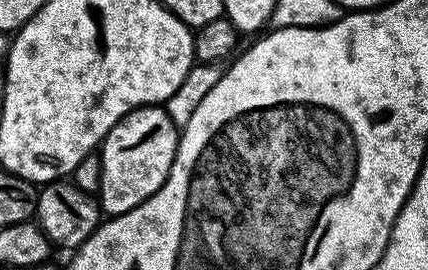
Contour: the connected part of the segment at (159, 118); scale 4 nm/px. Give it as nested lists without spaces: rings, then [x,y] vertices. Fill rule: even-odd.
[[[164,105],[141,106],[123,116],[107,132],[99,147],[101,156],[101,189],[99,205],[106,215],[131,212],[143,204],[167,180],[175,160],[179,128],[171,120]]]

